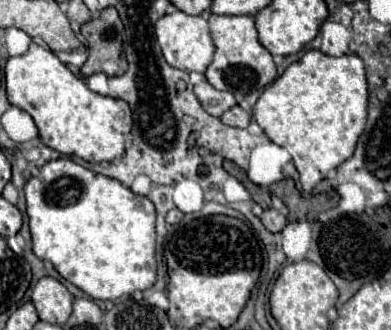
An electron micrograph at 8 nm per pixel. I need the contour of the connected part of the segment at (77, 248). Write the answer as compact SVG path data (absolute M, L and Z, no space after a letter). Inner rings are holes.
M68 158L46 162L40 168L40 176L26 182L24 194L34 254L40 260L52 262L62 278L84 290L90 298L116 300L122 294L146 290L156 282L156 212L154 204L146 196L138 196L118 180L94 174Z

